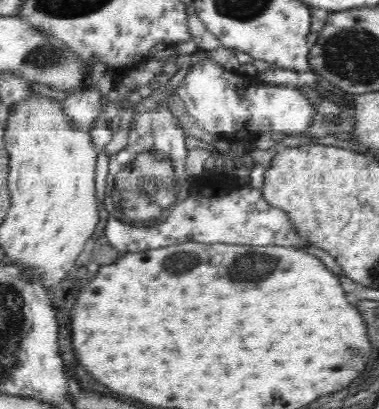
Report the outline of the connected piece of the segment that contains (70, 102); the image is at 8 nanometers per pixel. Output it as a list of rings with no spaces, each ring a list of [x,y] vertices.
[[[90,85],[63,100],[64,114],[70,116],[76,126],[84,130],[90,130],[100,113],[101,105],[100,92]]]

